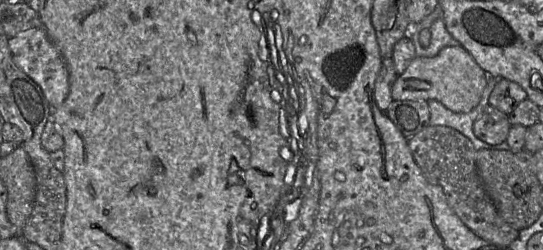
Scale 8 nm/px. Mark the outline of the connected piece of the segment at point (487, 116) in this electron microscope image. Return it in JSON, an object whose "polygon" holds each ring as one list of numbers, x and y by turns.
{"polygon":[[487,106,473,124,475,136,481,141,498,145,506,141,511,128,508,115]]}

